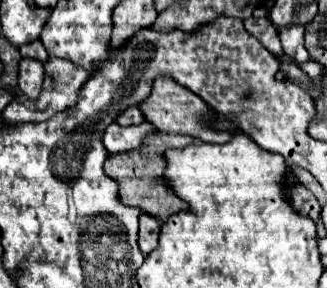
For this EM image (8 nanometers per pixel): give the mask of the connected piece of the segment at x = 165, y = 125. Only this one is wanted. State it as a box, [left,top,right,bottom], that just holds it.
[139,77,231,143]

